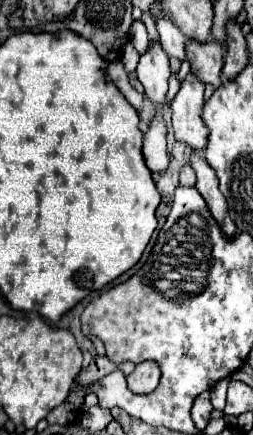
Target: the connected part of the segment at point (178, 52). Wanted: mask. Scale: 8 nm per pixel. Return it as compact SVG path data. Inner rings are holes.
M158 17L156 27L160 33L160 47L164 49L164 53L168 57L176 57L176 59L184 61L186 59L184 35L180 35L180 31L176 31L176 27L172 27L172 23L168 23L168 17Z

